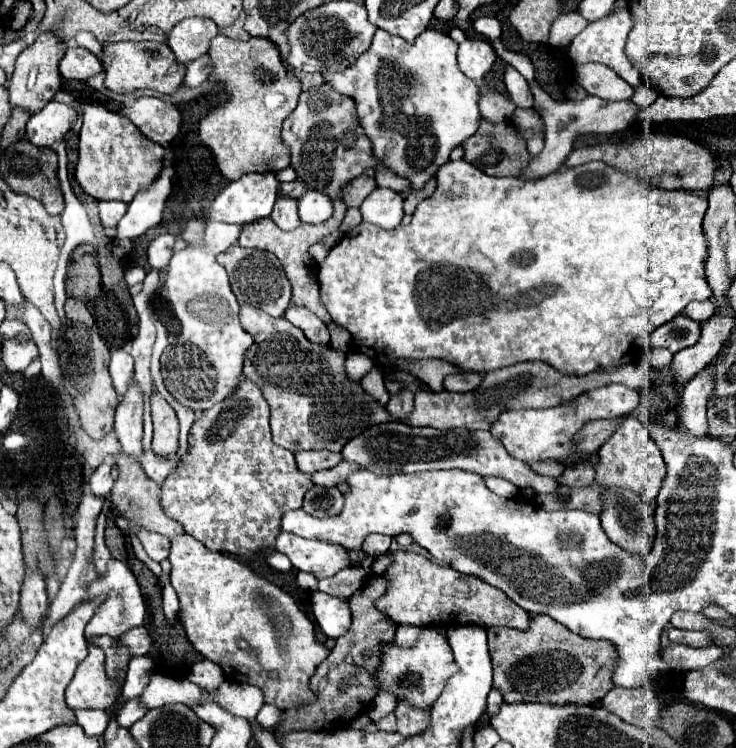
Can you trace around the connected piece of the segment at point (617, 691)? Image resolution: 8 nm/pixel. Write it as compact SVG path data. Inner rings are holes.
M614 686L602 700L602 706L628 724L652 728L660 720L660 700L654 690L624 690Z

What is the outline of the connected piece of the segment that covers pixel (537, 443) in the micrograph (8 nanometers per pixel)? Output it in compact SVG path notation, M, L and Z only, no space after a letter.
M604 384L590 392L580 394L572 406L554 406L546 410L510 410L504 412L490 428L492 436L498 438L510 456L532 462L532 460L562 460L572 456L572 436L590 420L596 418L624 418L634 412L640 404L640 394L624 384Z

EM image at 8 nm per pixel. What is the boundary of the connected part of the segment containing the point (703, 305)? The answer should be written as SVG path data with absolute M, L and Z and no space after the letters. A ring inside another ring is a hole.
M706 300L706 302L690 302L686 308L684 308L684 314L686 316L692 316L696 322L704 322L712 316L714 312L714 302L712 300Z

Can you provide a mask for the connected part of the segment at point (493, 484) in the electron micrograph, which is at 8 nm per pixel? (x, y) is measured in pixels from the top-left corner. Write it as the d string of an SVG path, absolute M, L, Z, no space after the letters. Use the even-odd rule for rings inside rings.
M486 478L484 480L486 482L486 486L494 492L494 494L498 494L498 496L506 496L506 498L514 498L516 494L518 494L518 490L516 490L516 486L512 484L512 482L508 482L508 480L504 480L504 478Z

